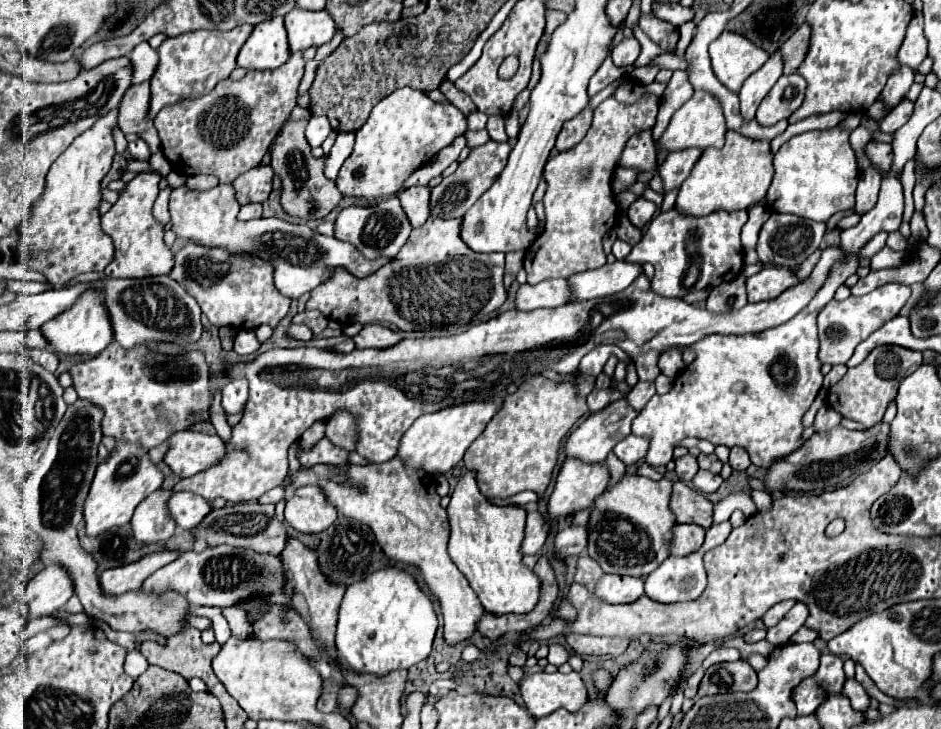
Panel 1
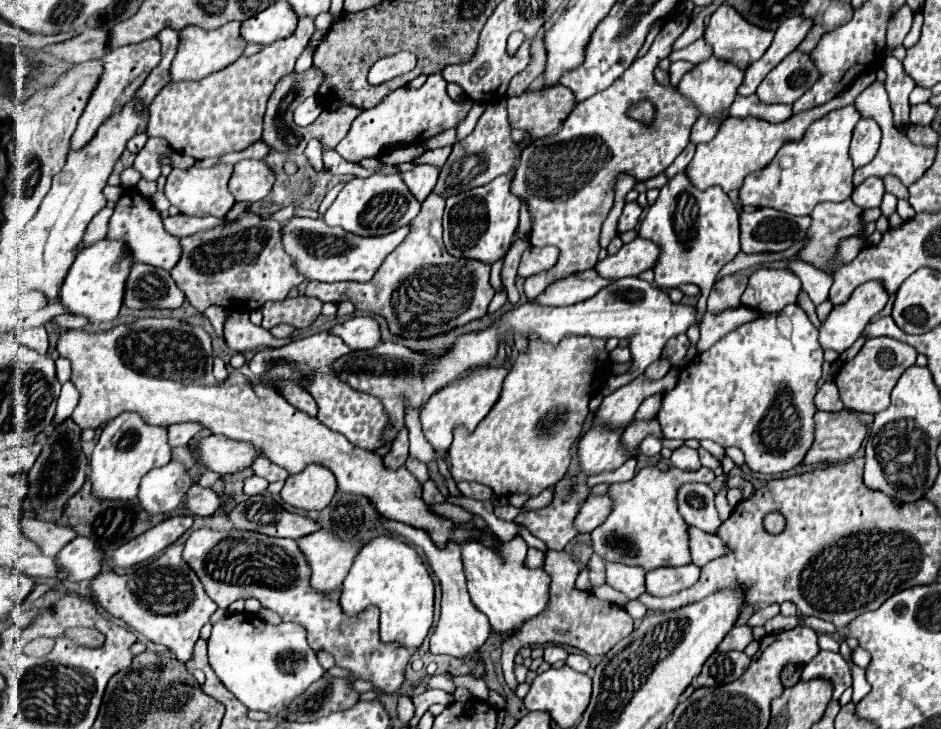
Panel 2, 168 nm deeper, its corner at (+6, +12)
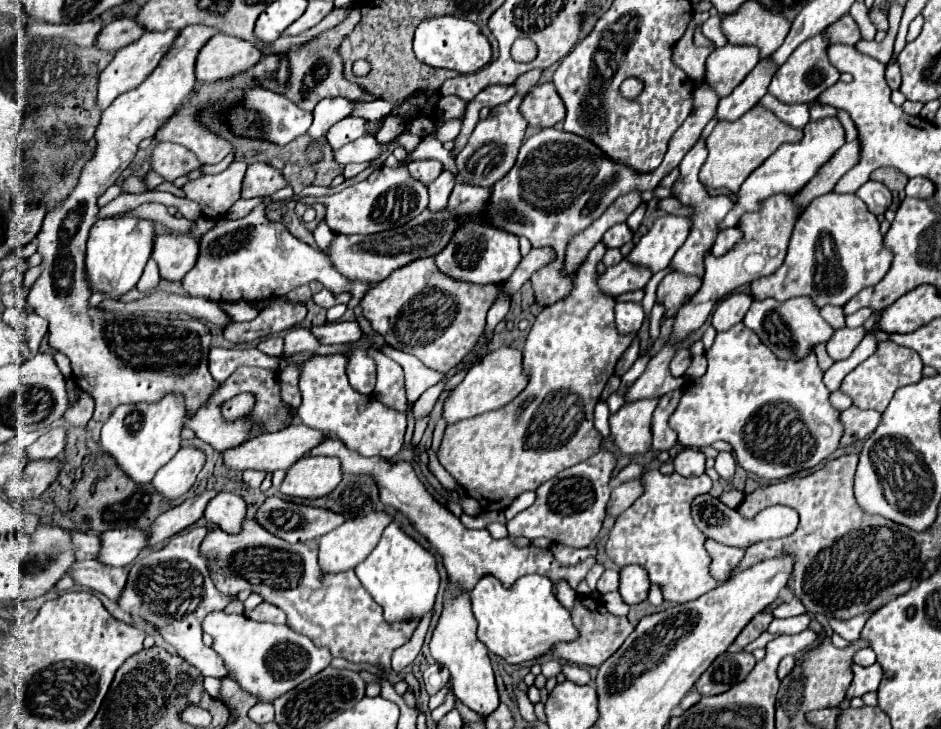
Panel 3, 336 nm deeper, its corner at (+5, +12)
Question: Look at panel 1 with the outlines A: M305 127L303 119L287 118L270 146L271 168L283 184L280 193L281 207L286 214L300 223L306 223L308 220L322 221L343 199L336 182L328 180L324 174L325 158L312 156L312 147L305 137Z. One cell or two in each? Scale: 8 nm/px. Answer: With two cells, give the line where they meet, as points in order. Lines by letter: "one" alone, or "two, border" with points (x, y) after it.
A: one

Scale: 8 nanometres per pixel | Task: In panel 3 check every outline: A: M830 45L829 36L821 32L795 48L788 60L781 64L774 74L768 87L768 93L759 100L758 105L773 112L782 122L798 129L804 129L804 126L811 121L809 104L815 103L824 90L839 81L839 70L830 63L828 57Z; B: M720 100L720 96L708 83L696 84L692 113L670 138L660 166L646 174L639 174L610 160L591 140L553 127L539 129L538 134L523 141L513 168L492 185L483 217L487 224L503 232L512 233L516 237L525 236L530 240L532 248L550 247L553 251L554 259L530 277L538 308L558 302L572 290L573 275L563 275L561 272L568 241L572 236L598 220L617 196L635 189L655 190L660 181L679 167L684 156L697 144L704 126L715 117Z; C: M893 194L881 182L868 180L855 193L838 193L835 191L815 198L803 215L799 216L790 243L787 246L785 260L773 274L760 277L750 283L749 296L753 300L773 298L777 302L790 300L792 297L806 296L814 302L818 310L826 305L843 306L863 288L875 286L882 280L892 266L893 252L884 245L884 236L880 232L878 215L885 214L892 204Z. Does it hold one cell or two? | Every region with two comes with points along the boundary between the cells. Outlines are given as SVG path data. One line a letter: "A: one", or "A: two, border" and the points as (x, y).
A: two, border (768, 93), (771, 93), (784, 103), (804, 102), (808, 105)
B: one
C: two, border (855, 193), (864, 205), (875, 216)

